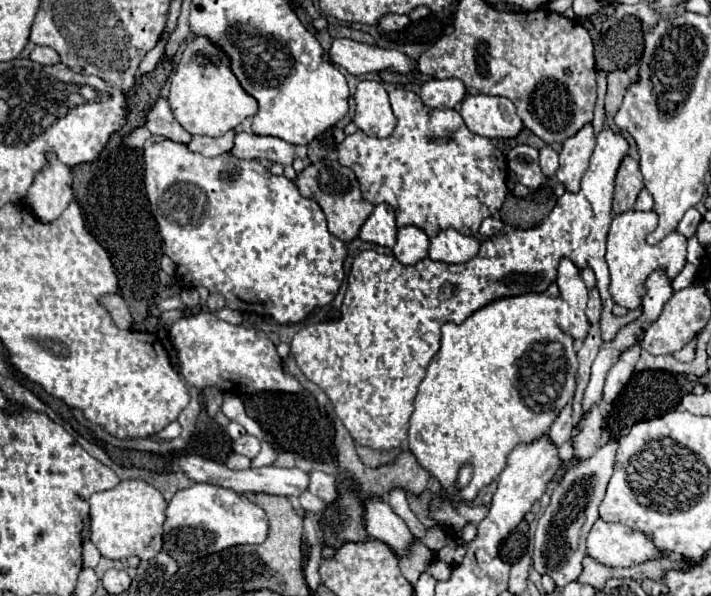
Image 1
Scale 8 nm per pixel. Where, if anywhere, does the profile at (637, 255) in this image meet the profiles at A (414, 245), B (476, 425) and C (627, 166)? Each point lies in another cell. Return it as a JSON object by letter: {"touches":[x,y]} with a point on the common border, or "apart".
{"A":"apart","B":"apart","C":{"touches":[623,212]}}

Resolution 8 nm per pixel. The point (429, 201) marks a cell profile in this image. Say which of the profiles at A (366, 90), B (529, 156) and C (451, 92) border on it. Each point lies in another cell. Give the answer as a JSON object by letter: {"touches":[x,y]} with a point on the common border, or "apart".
{"A":{"touches":[393,128]},"B":{"touches":[506,161]},"C":{"touches":[434,107]}}

